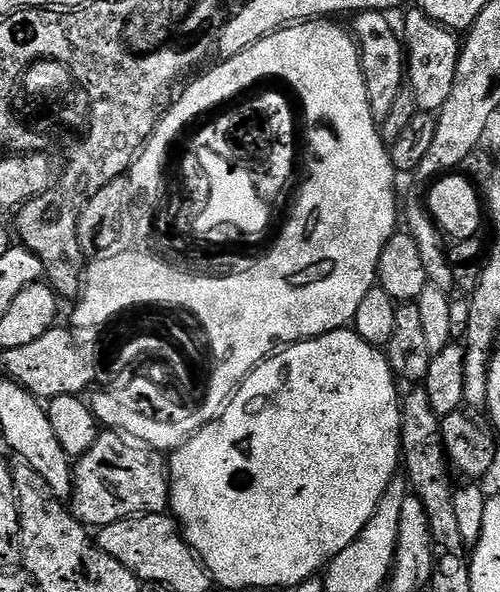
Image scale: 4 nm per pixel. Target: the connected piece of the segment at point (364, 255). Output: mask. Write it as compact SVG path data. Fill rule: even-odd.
M331 19L300 21L297 25L291 25L287 29L277 31L271 37L263 37L261 43L253 43L253 47L241 51L241 55L233 55L233 59L228 61L220 60L218 62L219 65L213 66L208 73L200 72L198 74L200 77L175 102L173 102L174 100L170 102L170 105L172 104L171 110L169 110L169 105L166 112L160 116L159 124L155 126L157 135L151 135L151 137L157 137L157 143L165 145L165 149L171 149L167 145L167 141L171 141L171 137L175 137L175 133L179 133L179 125L183 125L183 121L188 121L190 117L195 117L195 113L200 113L202 109L207 109L207 105L215 105L215 101L223 101L223 97L231 97L231 93L235 93L235 89L243 89L243 85L248 85L250 81L255 81L255 77L263 77L263 73L283 73L283 77L291 77L291 81L295 81L295 85L299 85L299 93L303 93L303 101L307 101L307 117L311 117L311 145L315 149L315 161L313 162L315 170L313 170L311 177L311 185L307 185L307 189L303 189L303 201L299 201L299 213L295 213L295 221L291 221L291 229L287 229L287 233L283 233L283 241L279 242L279 247L275 249L275 253L271 253L271 257L267 257L267 261L263 261L263 265L259 265L259 269L251 269L251 273L247 273L247 277L231 277L231 281L190 281L188 277L179 277L179 273L171 273L171 269L163 269L163 265L159 265L159 261L151 261L151 257L127 257L122 251L119 251L114 255L92 260L86 266L81 292L74 302L74 305L76 305L75 310L71 313L72 323L70 322L70 324L76 330L95 329L98 325L103 325L106 321L113 320L118 313L125 312L126 314L134 301L180 301L184 307L197 310L199 317L204 317L205 319L207 333L211 333L215 340L215 358L220 359L219 372L216 374L218 381L213 389L211 399L212 408L219 411L222 411L227 406L228 401L239 390L239 384L262 361L267 360L268 357L276 352L277 344L275 345L275 341L283 341L279 343L308 341L310 337L320 337L338 329L348 328L354 322L361 299L365 299L365 295L371 289L376 288L381 251L389 238L397 231L397 225L395 225L395 180L397 180L397 174L391 166L391 155L388 146L383 143L383 136L379 133L379 125L373 119L373 111L369 107L369 95L365 87L365 75L359 58L359 47L355 43L354 36L348 30L346 33L341 26L335 24L339 23Z

